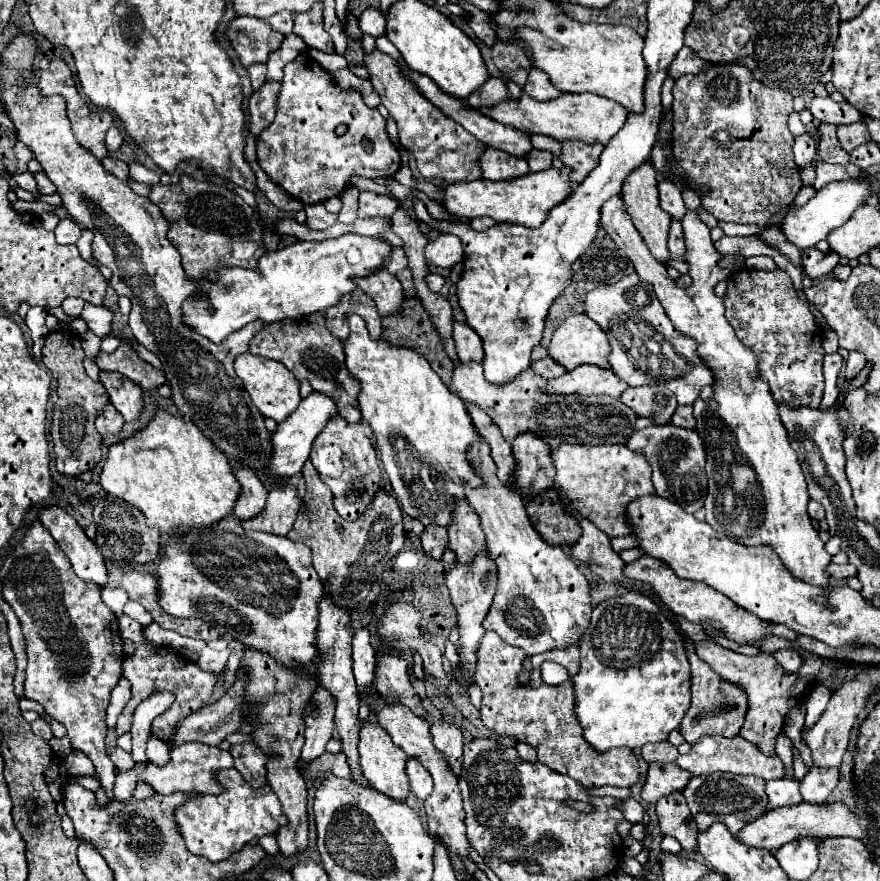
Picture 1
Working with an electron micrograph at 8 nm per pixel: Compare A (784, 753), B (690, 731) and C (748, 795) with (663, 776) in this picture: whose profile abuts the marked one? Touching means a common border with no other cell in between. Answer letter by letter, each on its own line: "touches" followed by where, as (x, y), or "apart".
A: apart
B: apart
C: touches (686, 784)

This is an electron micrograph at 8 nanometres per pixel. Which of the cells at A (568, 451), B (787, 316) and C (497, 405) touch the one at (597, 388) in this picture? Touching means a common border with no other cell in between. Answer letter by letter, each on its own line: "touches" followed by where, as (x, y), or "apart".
A: apart
B: apart
C: touches (559, 394)

